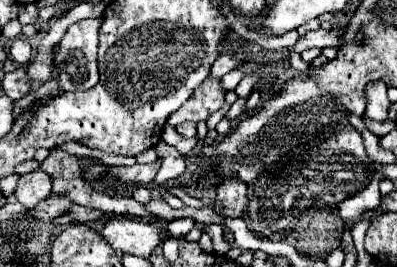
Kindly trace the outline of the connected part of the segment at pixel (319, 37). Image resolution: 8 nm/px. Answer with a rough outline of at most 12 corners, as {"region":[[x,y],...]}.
{"region":[[343,29],[307,31],[293,51],[311,47],[339,47]]}

